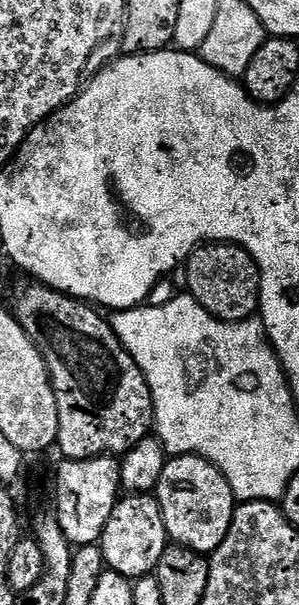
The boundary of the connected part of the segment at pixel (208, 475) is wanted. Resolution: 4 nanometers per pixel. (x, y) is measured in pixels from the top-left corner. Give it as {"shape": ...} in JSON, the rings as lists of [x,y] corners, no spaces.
{"shape":[[[179,454],[166,461],[163,476],[159,476],[155,497],[161,505],[166,535],[176,545],[186,546],[206,556],[223,544],[227,528],[231,528],[235,520],[235,499],[231,484],[225,474],[215,468],[215,464],[197,454]]]}

